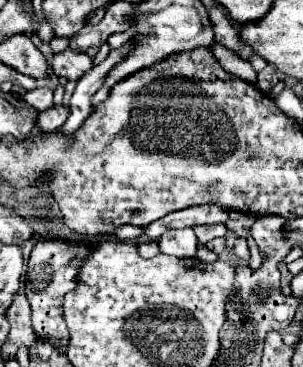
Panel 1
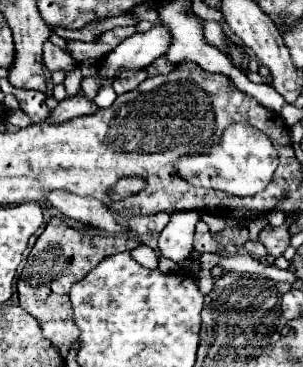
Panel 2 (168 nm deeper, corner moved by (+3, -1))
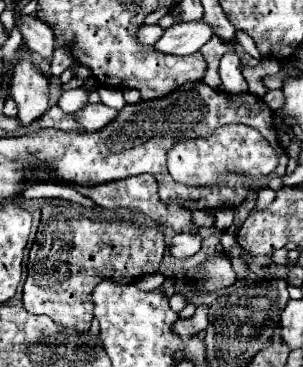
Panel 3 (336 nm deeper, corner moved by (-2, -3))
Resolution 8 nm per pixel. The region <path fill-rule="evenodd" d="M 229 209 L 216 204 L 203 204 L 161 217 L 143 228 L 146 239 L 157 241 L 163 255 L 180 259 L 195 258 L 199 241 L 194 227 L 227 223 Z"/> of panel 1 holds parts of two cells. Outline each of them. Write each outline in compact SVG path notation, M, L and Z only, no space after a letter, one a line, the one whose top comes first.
M203 204L179 211L173 211L169 215L161 217L143 228L146 239L158 241L162 234L168 230L180 230L198 226L215 225L227 223L229 220L229 209L225 209L216 204Z
M191 228L168 230L157 241L163 255L179 257L180 259L195 258L199 241Z

